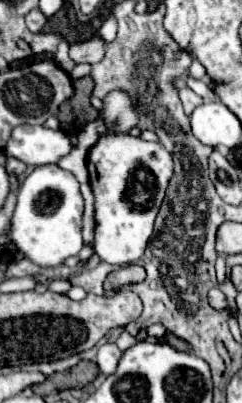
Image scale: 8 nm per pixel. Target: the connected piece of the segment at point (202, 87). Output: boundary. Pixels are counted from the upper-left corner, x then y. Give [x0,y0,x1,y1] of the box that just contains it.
[186,76,217,101]

